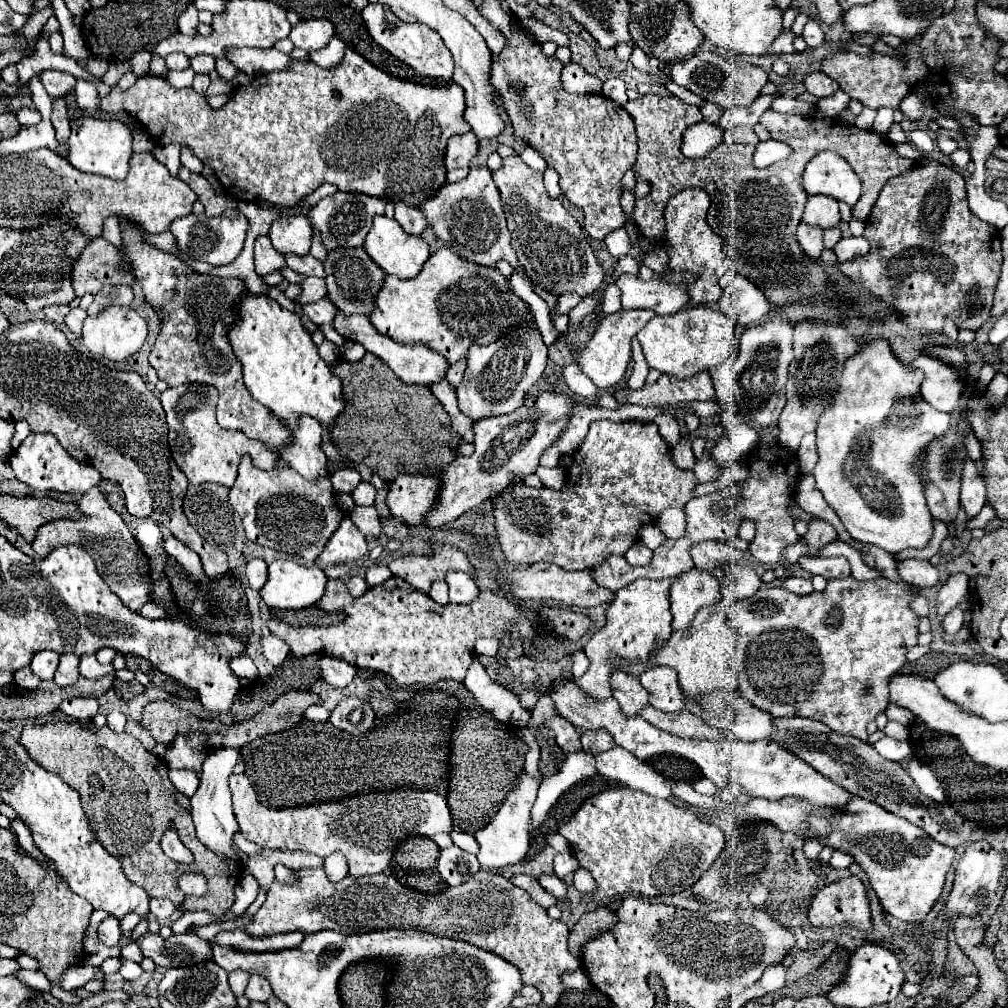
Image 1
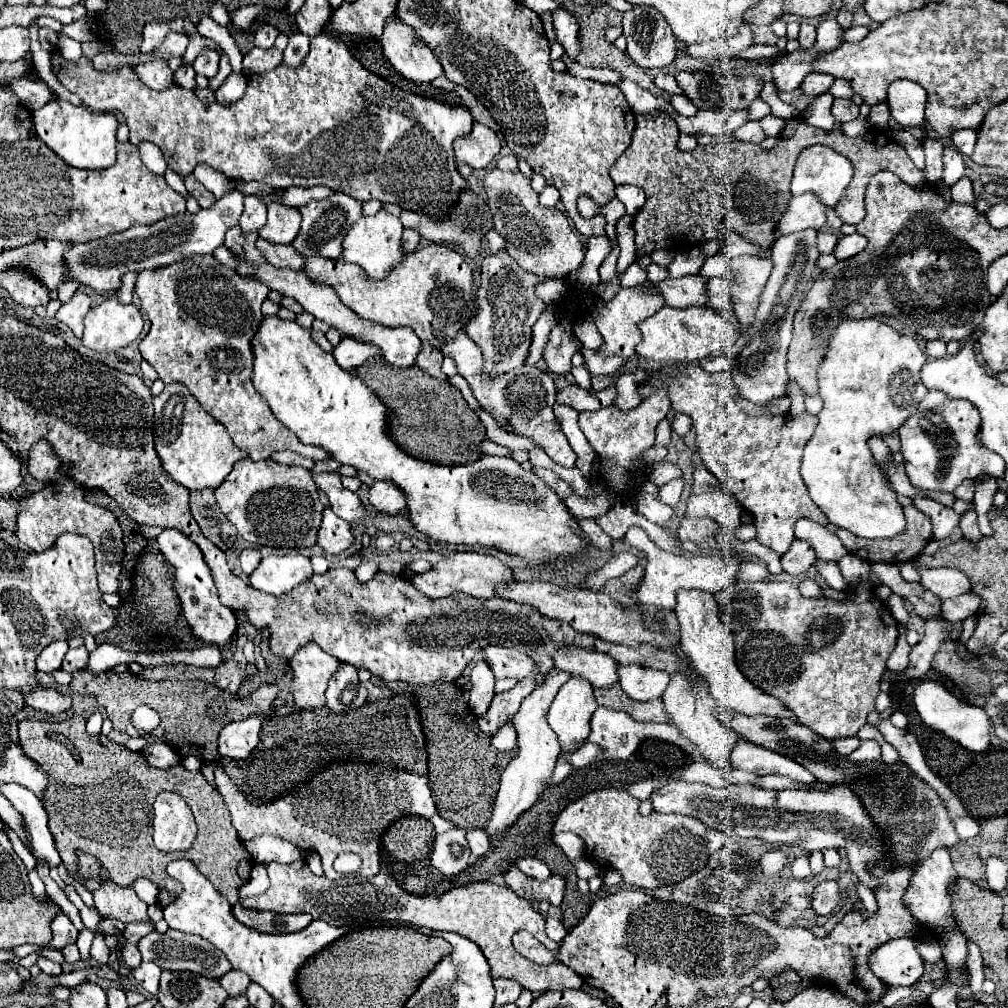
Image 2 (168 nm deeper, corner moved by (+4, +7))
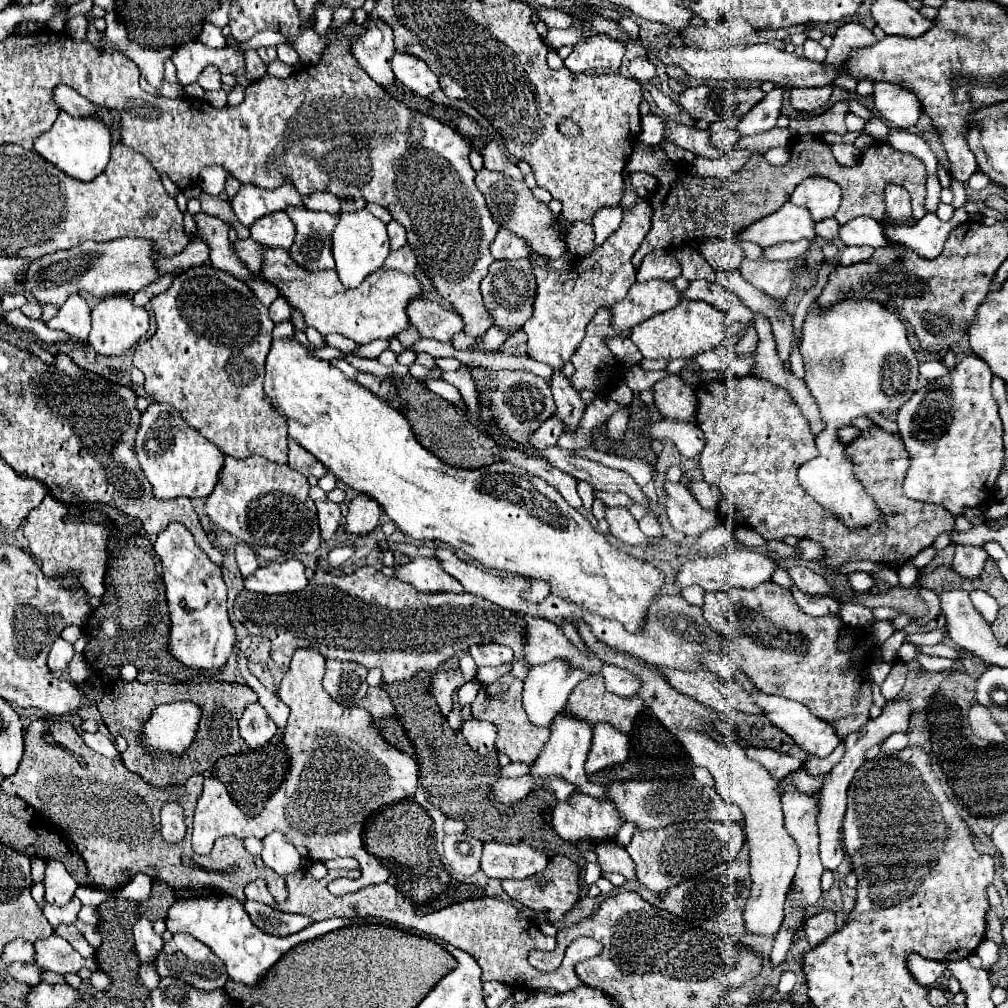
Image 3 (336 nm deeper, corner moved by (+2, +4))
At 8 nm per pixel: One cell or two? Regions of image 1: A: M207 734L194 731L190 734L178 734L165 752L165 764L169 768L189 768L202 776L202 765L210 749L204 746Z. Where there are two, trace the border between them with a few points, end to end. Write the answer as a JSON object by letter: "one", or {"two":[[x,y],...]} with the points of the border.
{"A":"one"}

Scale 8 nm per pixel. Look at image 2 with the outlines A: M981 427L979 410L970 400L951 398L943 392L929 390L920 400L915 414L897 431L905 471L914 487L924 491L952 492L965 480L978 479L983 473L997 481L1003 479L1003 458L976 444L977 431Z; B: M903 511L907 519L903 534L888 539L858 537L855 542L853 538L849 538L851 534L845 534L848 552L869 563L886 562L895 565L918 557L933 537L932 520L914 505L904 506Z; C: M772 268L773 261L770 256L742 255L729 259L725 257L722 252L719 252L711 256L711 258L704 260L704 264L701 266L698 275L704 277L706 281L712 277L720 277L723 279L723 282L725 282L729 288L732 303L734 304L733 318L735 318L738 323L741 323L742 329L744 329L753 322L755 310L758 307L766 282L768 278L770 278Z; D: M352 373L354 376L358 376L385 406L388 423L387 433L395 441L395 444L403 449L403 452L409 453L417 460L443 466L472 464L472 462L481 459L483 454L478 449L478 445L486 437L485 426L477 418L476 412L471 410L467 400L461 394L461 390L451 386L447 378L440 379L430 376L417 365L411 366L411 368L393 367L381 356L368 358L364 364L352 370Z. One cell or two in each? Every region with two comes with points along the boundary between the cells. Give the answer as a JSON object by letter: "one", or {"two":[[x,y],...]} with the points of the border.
{"A":"one","B":"one","C":"one","D":"one"}

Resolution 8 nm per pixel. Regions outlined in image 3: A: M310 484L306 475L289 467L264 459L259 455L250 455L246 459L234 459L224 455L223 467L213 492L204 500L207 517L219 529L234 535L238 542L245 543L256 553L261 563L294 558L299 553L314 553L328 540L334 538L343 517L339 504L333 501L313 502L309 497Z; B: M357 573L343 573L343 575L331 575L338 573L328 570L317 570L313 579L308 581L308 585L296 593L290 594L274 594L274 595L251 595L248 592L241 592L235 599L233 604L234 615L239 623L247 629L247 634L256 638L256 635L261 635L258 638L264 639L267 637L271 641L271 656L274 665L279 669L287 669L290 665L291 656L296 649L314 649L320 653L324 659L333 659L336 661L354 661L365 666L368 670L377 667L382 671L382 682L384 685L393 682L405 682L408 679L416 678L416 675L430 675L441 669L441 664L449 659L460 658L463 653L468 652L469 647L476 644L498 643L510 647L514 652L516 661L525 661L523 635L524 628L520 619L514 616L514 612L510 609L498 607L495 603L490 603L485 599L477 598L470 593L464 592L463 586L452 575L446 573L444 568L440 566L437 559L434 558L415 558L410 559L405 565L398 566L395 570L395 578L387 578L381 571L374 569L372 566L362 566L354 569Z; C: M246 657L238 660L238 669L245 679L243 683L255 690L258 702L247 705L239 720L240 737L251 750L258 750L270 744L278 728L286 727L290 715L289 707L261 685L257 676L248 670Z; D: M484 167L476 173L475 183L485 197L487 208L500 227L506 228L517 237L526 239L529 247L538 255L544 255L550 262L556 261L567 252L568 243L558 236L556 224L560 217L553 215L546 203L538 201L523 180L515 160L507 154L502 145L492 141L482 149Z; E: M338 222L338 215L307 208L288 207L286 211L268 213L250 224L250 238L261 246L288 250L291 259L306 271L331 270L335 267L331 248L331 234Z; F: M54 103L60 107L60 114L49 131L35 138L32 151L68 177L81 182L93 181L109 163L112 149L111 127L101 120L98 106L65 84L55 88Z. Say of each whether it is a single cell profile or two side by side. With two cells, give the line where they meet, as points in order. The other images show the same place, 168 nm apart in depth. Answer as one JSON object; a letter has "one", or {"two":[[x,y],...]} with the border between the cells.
{"A":{"two":[[315,502],[319,535],[323,543]]},"B":{"two":[[395,578],[408,583],[420,592],[463,592]]},"C":{"two":[[258,701],[267,714],[278,727]]},"D":{"two":[[484,166],[503,173],[522,180]]},"E":{"two":[[286,211],[295,231],[293,241],[288,250]]},"F":{"two":[[60,110],[62,109],[75,117],[96,115],[99,118]]}}

